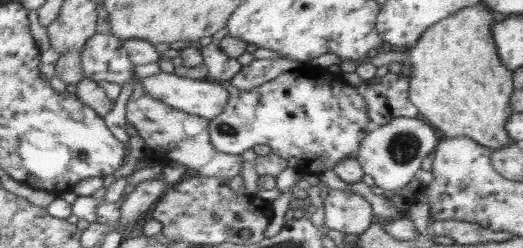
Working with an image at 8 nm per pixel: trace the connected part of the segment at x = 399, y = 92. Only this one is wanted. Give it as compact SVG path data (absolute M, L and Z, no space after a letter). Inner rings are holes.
M388 72L363 80L357 87L367 106L372 127L385 125L399 117L420 117L419 111L408 98L410 85L407 76Z

